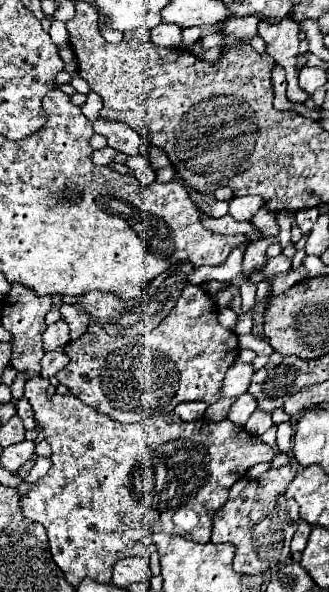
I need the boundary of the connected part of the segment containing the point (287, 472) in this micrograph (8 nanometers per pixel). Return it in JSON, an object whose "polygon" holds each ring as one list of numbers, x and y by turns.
{"polygon":[[292,465,268,469,264,481,252,479,236,499,228,499,218,515,214,515,212,543,232,543,236,547,234,569,242,575,258,575,288,561,292,555,290,541,300,523,298,503,284,497,286,487,294,479]]}

